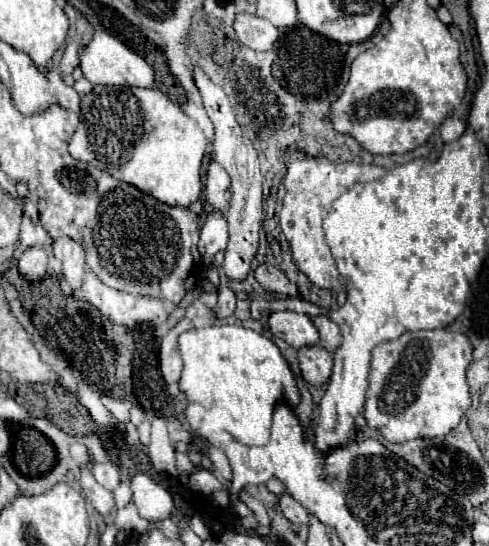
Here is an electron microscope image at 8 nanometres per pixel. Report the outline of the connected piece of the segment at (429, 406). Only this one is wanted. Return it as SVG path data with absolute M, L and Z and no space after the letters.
M449 330L405 332L397 340L375 346L363 410L367 426L397 444L413 438L445 438L451 434L471 406L465 374L471 352L467 336Z

